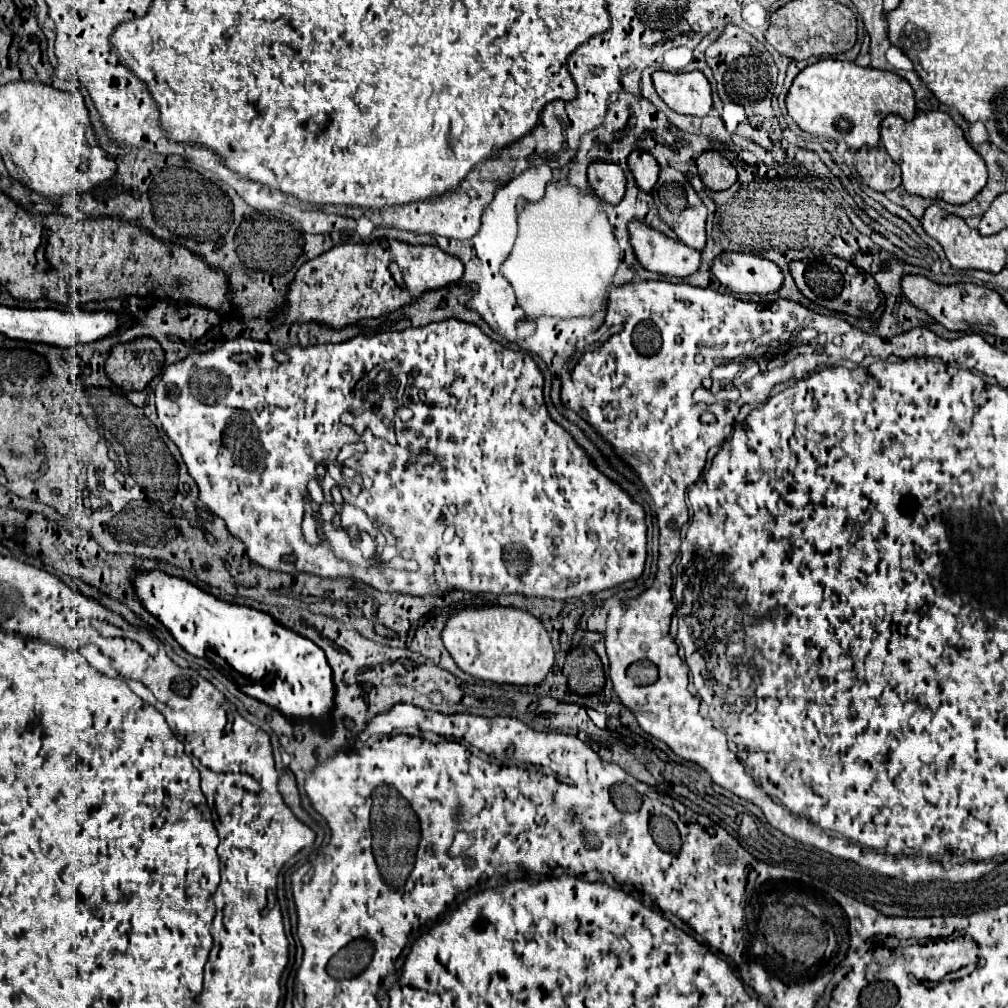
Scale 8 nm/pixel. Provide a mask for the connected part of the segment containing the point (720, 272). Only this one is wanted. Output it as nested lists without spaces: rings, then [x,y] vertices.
[[[720,254],[712,262],[710,272],[724,286],[740,294],[770,294],[782,288],[780,268],[754,254]]]

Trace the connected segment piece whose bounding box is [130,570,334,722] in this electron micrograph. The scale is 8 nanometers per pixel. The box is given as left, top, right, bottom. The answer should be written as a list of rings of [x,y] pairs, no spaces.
[[[138,570],[132,576],[132,586],[134,586],[134,594],[136,598],[142,602],[142,606],[148,610],[148,614],[152,614],[154,618],[158,618],[166,630],[174,636],[174,640],[192,656],[196,658],[204,658],[208,650],[212,650],[214,654],[218,654],[222,660],[226,660],[226,664],[236,672],[232,674],[232,680],[236,682],[236,686],[260,700],[266,702],[274,708],[278,708],[284,716],[288,716],[290,720],[302,720],[302,718],[318,718],[324,722],[324,718],[328,718],[328,712],[332,710],[332,702],[334,702],[334,686],[332,686],[332,670],[326,662],[324,652],[308,638],[280,626],[270,614],[254,610],[250,606],[240,606],[240,604],[230,604],[224,602],[204,590],[200,590],[198,586],[194,586],[192,582],[178,578],[178,576],[168,576],[160,570]]]

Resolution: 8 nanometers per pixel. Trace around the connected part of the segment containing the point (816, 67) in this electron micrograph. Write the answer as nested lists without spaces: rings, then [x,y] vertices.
[[[824,58],[806,66],[790,86],[786,106],[788,114],[804,132],[826,136],[836,142],[844,140],[852,150],[876,146],[880,142],[880,122],[888,114],[898,114],[904,120],[912,120],[916,114],[914,90],[902,76],[834,58]]]

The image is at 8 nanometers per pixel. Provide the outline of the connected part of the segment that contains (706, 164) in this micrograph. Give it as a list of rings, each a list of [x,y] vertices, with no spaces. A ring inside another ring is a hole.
[[[708,150],[700,154],[696,160],[696,166],[698,166],[698,174],[702,182],[706,184],[706,188],[714,192],[728,190],[738,178],[736,168],[716,150]]]

